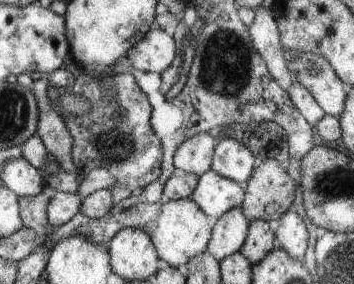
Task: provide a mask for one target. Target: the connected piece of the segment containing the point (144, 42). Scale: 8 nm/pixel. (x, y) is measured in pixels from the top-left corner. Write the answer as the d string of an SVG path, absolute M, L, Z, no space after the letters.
M152 29L137 41L129 51L125 60L133 65L134 69L143 72L165 71L175 59L175 41L165 29Z

